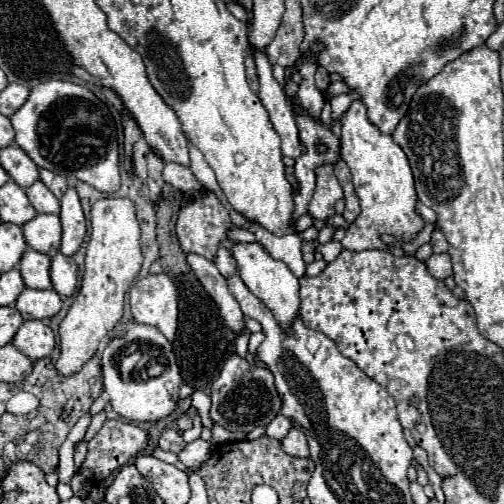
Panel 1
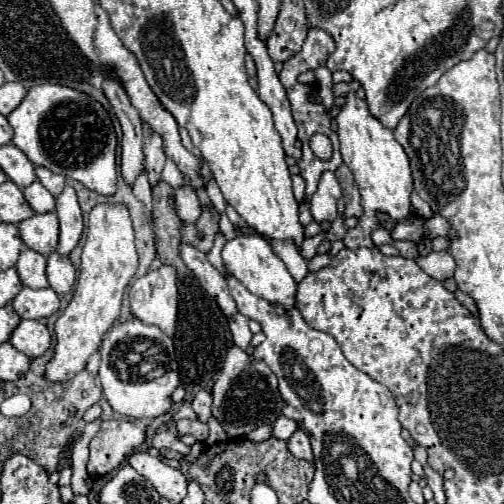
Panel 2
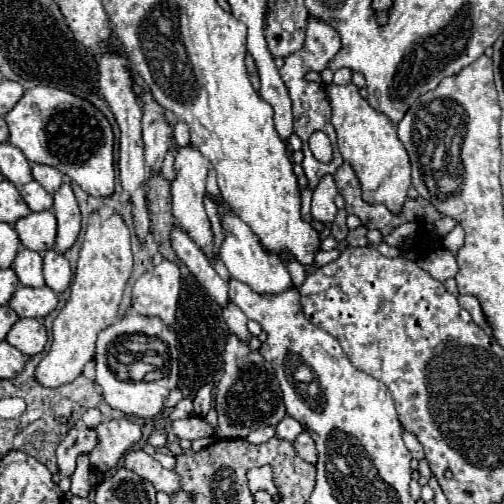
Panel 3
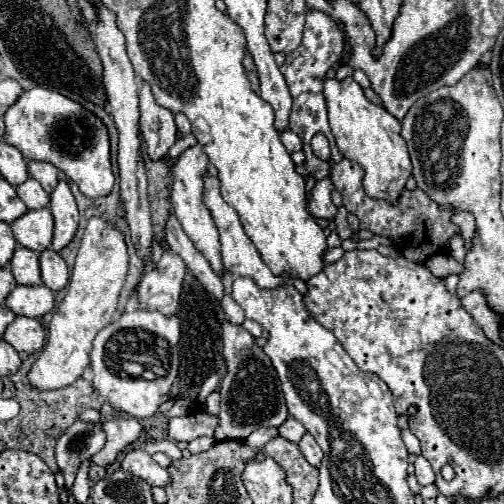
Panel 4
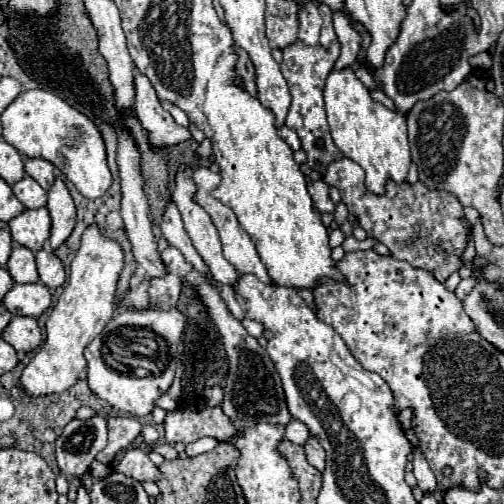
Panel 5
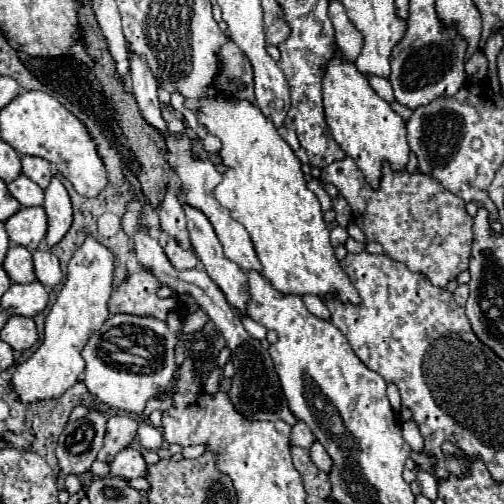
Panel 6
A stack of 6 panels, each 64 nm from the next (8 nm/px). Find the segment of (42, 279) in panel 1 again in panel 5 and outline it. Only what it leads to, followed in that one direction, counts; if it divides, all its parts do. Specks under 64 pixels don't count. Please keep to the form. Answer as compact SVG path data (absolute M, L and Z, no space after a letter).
M14 246L12 248L12 254L10 254L8 264L6 264L6 270L14 278L14 282L20 282L20 284L38 282L34 254L24 246Z

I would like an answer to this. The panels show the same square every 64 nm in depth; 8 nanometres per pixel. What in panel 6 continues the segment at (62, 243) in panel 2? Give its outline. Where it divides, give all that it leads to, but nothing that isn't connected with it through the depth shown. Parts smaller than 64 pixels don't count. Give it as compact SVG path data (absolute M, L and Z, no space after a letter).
M56 176L50 180L48 188L44 190L44 212L48 216L46 244L52 248L64 238L64 234L72 224L72 204L66 188Z

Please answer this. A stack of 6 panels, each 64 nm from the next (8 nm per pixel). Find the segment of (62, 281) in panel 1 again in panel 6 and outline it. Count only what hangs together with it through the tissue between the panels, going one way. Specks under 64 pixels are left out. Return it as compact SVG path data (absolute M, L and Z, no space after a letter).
M42 250L34 252L34 272L36 272L36 278L44 286L56 286L62 280L58 258L48 250L46 252L42 252Z

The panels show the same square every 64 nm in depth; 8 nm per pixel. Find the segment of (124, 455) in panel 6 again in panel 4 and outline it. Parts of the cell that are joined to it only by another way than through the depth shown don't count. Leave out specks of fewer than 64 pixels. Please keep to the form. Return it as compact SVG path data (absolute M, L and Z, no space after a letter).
M130 450L124 456L120 466L122 466L122 470L134 474L136 478L142 478L150 486L166 486L168 480L170 480L168 472L162 466L158 466L152 460L152 456L148 452L144 452L144 450Z

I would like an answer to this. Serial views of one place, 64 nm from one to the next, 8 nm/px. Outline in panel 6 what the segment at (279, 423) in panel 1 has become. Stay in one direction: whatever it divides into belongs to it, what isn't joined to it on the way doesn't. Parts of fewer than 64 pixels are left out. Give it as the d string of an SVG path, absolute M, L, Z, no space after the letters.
M296 422L292 426L292 444L300 446L300 448L310 448L316 442L312 430L304 424L304 422Z

